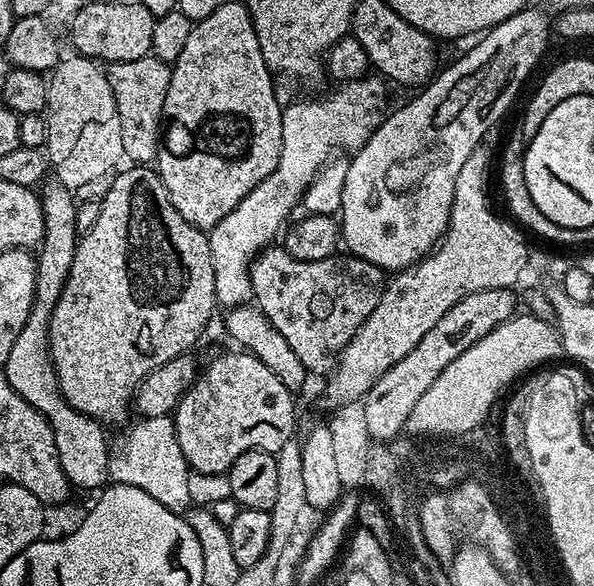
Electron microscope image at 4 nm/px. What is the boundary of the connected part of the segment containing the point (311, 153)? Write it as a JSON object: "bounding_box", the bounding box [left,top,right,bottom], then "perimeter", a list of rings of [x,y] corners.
{"bounding_box":[208,76,387,307],"perimeter":[[[377,76],[356,78],[340,83],[333,88],[337,90],[331,91],[326,98],[317,98],[314,102],[293,102],[282,109],[283,144],[275,170],[265,180],[255,184],[255,188],[251,188],[251,192],[247,192],[247,196],[243,196],[243,200],[239,200],[239,204],[231,208],[231,212],[227,212],[227,216],[223,216],[223,220],[219,220],[219,224],[215,224],[212,230],[208,231],[211,260],[215,264],[215,296],[222,307],[244,306],[252,299],[251,268],[254,258],[276,239],[273,237],[277,233],[277,237],[282,233],[283,227],[290,221],[289,213],[296,206],[302,205],[302,198],[313,178],[334,156],[341,154],[340,150],[360,150],[363,144],[367,144],[369,137],[381,127],[387,117],[385,94],[381,91],[381,85],[382,79]]]}

